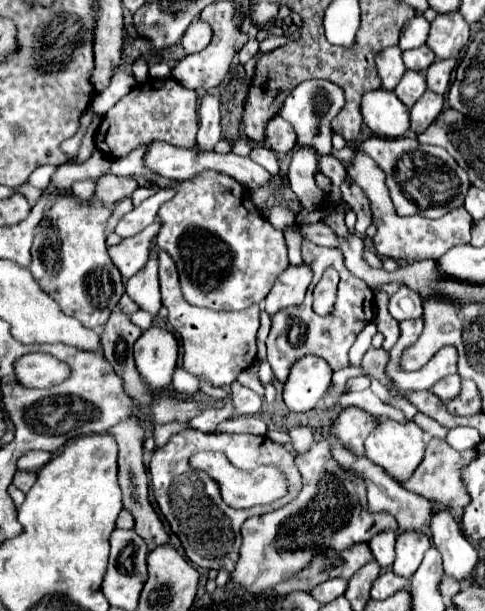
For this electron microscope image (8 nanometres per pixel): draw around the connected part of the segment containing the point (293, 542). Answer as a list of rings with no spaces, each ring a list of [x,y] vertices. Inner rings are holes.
[[[314,444],[308,454],[296,456],[296,464],[302,472],[304,482],[296,504],[288,504],[270,514],[250,518],[242,524],[244,542],[240,548],[240,560],[236,562],[236,570],[232,574],[234,586],[248,590],[266,590],[304,568],[314,552],[322,548],[342,550],[350,548],[356,542],[368,542],[382,530],[400,532],[392,516],[366,512],[364,484],[354,474],[338,468],[338,464],[330,460],[328,446]],[[292,516],[296,516],[298,520],[288,520]]]

